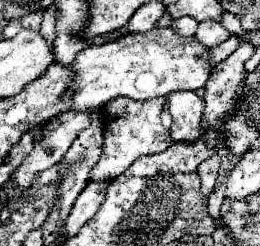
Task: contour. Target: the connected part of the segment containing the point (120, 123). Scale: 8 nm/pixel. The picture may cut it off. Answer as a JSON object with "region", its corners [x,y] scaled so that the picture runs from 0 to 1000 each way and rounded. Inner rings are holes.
{"region":[[[642,394],[627,402],[565,402],[565,411],[512,411],[512,402],[442,402],[412,427],[396,427],[388,492],[404,524],[404,589],[396,589],[396,630],[381,663],[350,695],[350,728],[435,728],[458,720],[488,679],[581,622],[619,622],[658,589],[658,541],[619,508],[619,451],[635,427]]]}

